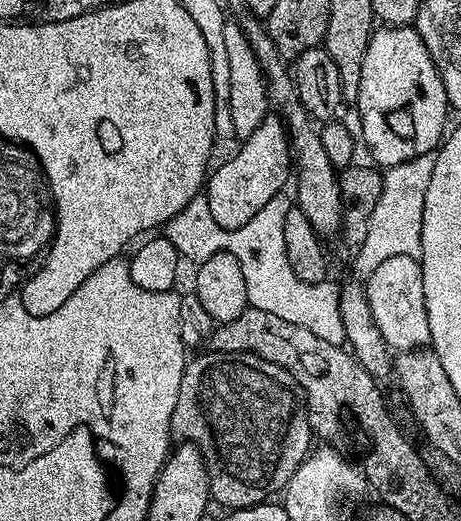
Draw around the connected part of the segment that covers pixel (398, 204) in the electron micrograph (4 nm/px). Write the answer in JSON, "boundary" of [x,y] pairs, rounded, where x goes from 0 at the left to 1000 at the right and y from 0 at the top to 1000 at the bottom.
{"boundary":[[[946,290],[915,294],[915,301],[898,301],[889,309],[872,309],[872,317],[855,317],[831,330],[829,370],[820,378],[820,393],[811,393],[811,409],[803,409],[803,432],[794,440],[794,463],[768,486],[772,497],[764,512],[772,518],[770,534],[787,539],[844,493],[889,493],[909,497],[915,486],[915,401],[924,393],[924,361],[933,357],[933,340],[941,332]]]}

